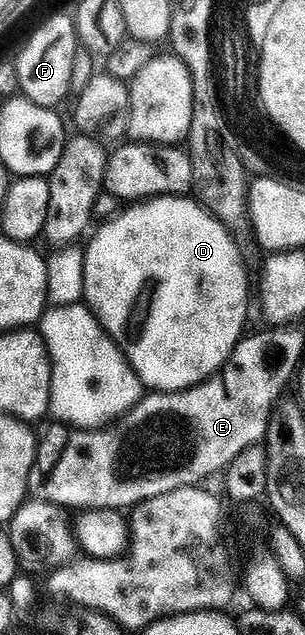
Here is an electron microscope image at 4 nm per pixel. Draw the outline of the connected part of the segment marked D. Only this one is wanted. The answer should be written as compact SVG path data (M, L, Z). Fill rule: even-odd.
M159 197L149 201L139 202L137 205L130 205L125 208L123 215L115 217L111 223L106 223L98 232L93 232L94 240L84 247L85 263L83 265L83 289L85 306L94 312L106 334L115 341L122 339L134 339L130 344L125 344L124 354L130 362L130 368L138 374L147 388L155 392L162 392L162 383L170 379L170 392L183 391L186 388L194 387L205 382L211 376L217 376L225 364L229 361L240 339L243 338L246 330L246 314L250 311L250 279L246 276L246 267L242 264L242 255L234 244L234 239L226 224L215 219L201 203L190 197ZM158 367L174 367L170 375L162 375Z

